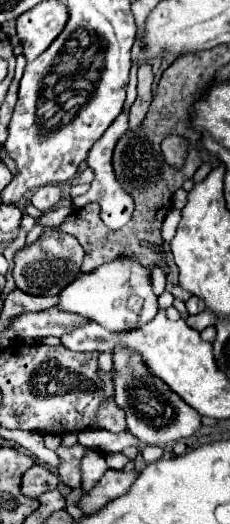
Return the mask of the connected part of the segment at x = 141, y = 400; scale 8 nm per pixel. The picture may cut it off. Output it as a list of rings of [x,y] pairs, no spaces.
[[[117,346],[113,352],[113,372],[115,372],[115,404],[125,410],[127,430],[143,444],[167,446],[167,442],[177,442],[191,438],[201,428],[201,416],[189,404],[183,404],[179,396],[157,376],[153,376],[135,350]]]

